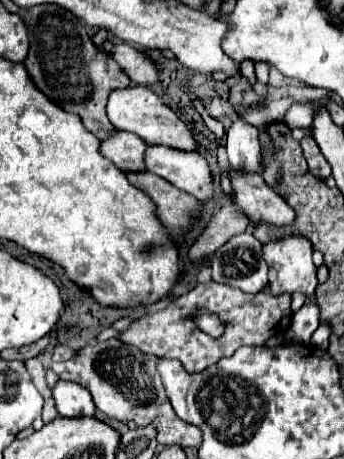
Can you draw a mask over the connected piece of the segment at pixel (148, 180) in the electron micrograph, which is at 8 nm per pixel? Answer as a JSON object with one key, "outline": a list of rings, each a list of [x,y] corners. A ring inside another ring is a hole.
{"outline":[[[131,171],[125,175],[131,185],[135,185],[151,197],[151,201],[155,203],[155,215],[161,223],[165,223],[167,229],[191,227],[191,215],[195,215],[201,209],[199,201],[193,195],[173,187],[169,181],[147,171]]]}

